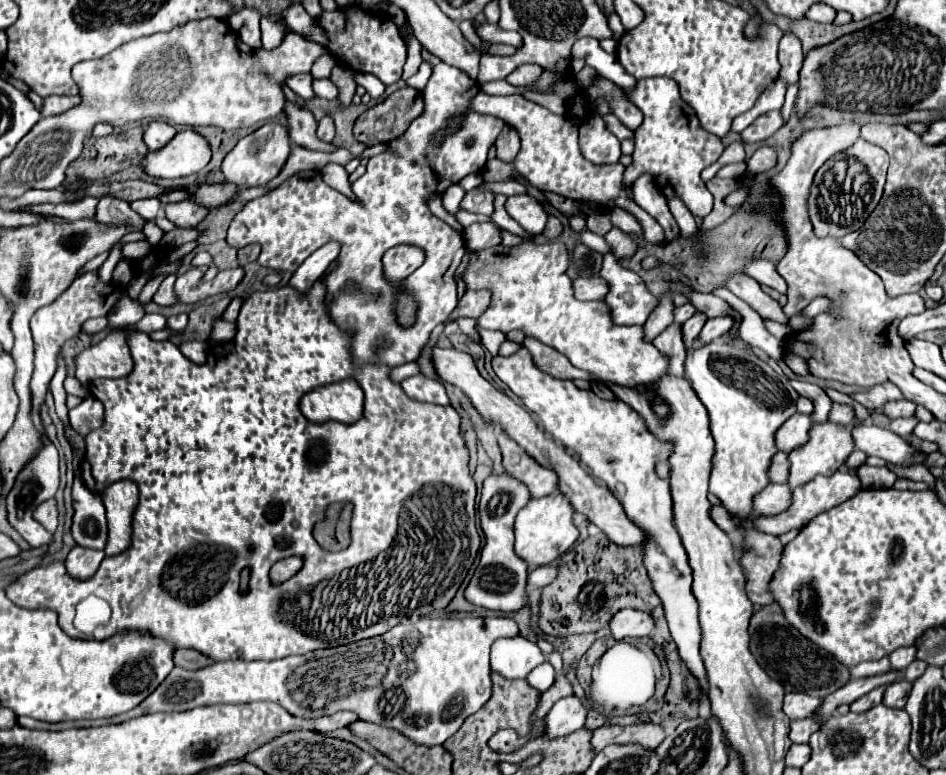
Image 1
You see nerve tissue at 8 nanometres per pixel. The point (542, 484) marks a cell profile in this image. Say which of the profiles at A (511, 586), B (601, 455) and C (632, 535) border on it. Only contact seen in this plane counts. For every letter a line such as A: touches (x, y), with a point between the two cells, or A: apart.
A: touches (520, 482)
B: apart
C: touches (531, 456)

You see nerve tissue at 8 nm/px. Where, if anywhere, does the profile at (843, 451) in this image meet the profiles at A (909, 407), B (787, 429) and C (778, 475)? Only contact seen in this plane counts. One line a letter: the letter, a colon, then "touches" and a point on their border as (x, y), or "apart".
A: apart
B: touches (804, 443)
C: touches (788, 468)

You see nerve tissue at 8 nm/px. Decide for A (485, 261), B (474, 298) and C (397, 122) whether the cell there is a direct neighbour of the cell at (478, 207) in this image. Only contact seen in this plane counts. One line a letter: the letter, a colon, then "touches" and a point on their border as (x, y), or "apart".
A: apart
B: apart
C: apart

